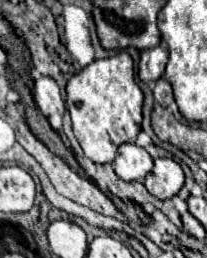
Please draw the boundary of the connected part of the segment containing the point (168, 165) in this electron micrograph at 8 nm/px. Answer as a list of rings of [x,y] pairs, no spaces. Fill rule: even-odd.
[[[156,158],[152,172],[146,174],[144,186],[150,192],[150,196],[154,196],[158,200],[172,198],[184,186],[184,172],[182,172],[180,164],[174,160]]]

